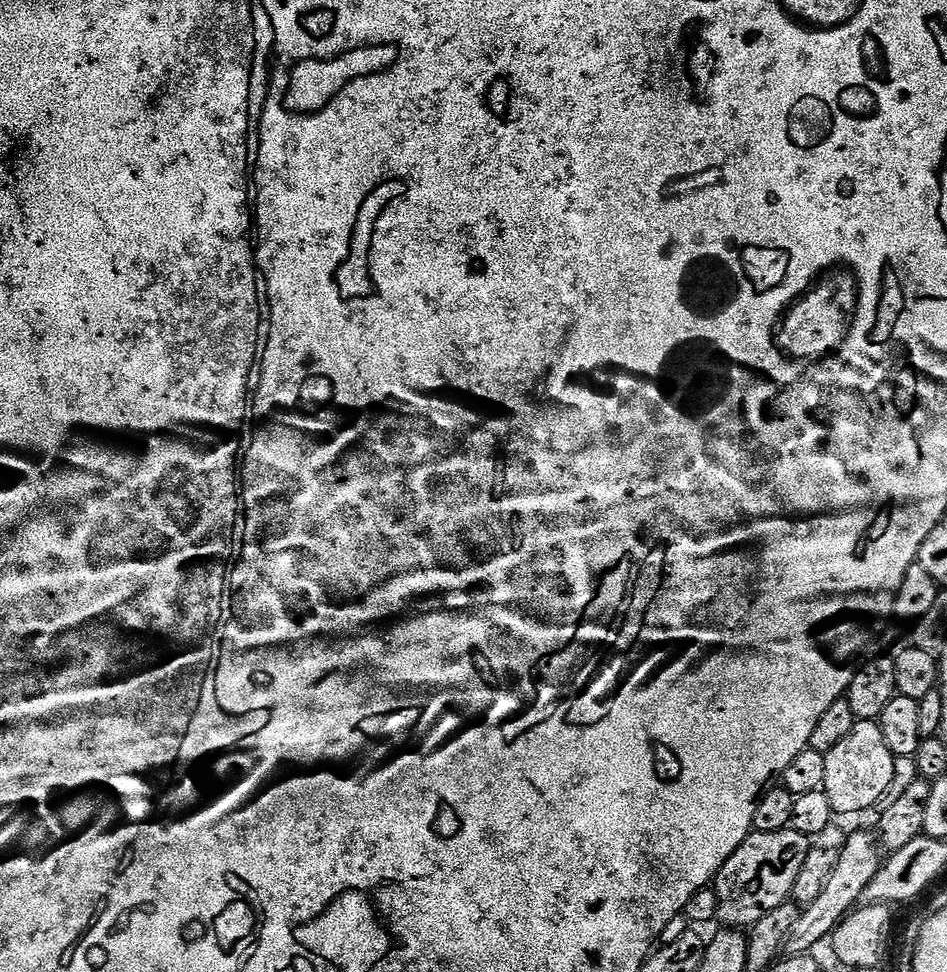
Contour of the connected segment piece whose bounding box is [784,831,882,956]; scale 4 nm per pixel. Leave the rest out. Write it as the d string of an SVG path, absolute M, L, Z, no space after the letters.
M875 831L852 832L846 846L842 846L842 855L838 857L838 866L834 866L834 874L830 874L830 882L822 890L822 895L814 898L814 902L801 911L798 922L794 922L794 930L790 930L788 941L784 944L784 952L788 956L807 956L820 943L827 941L841 920L861 903L866 886L874 882L882 863L882 849Z

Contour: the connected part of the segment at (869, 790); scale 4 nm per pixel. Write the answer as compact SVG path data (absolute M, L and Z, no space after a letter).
M857 720L854 730L834 746L834 750L824 753L826 758L826 782L822 791L830 798L830 806L837 817L852 816L855 812L864 812L872 808L892 788L896 780L897 757L892 755L890 746L886 746L886 738L882 738L882 730L875 720Z

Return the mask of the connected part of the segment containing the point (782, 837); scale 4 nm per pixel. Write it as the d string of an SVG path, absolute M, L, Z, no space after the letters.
M791 826L774 833L753 831L746 842L730 854L716 876L714 887L720 903L716 920L725 929L748 930L762 919L764 913L786 903L811 845L810 837L795 832Z

